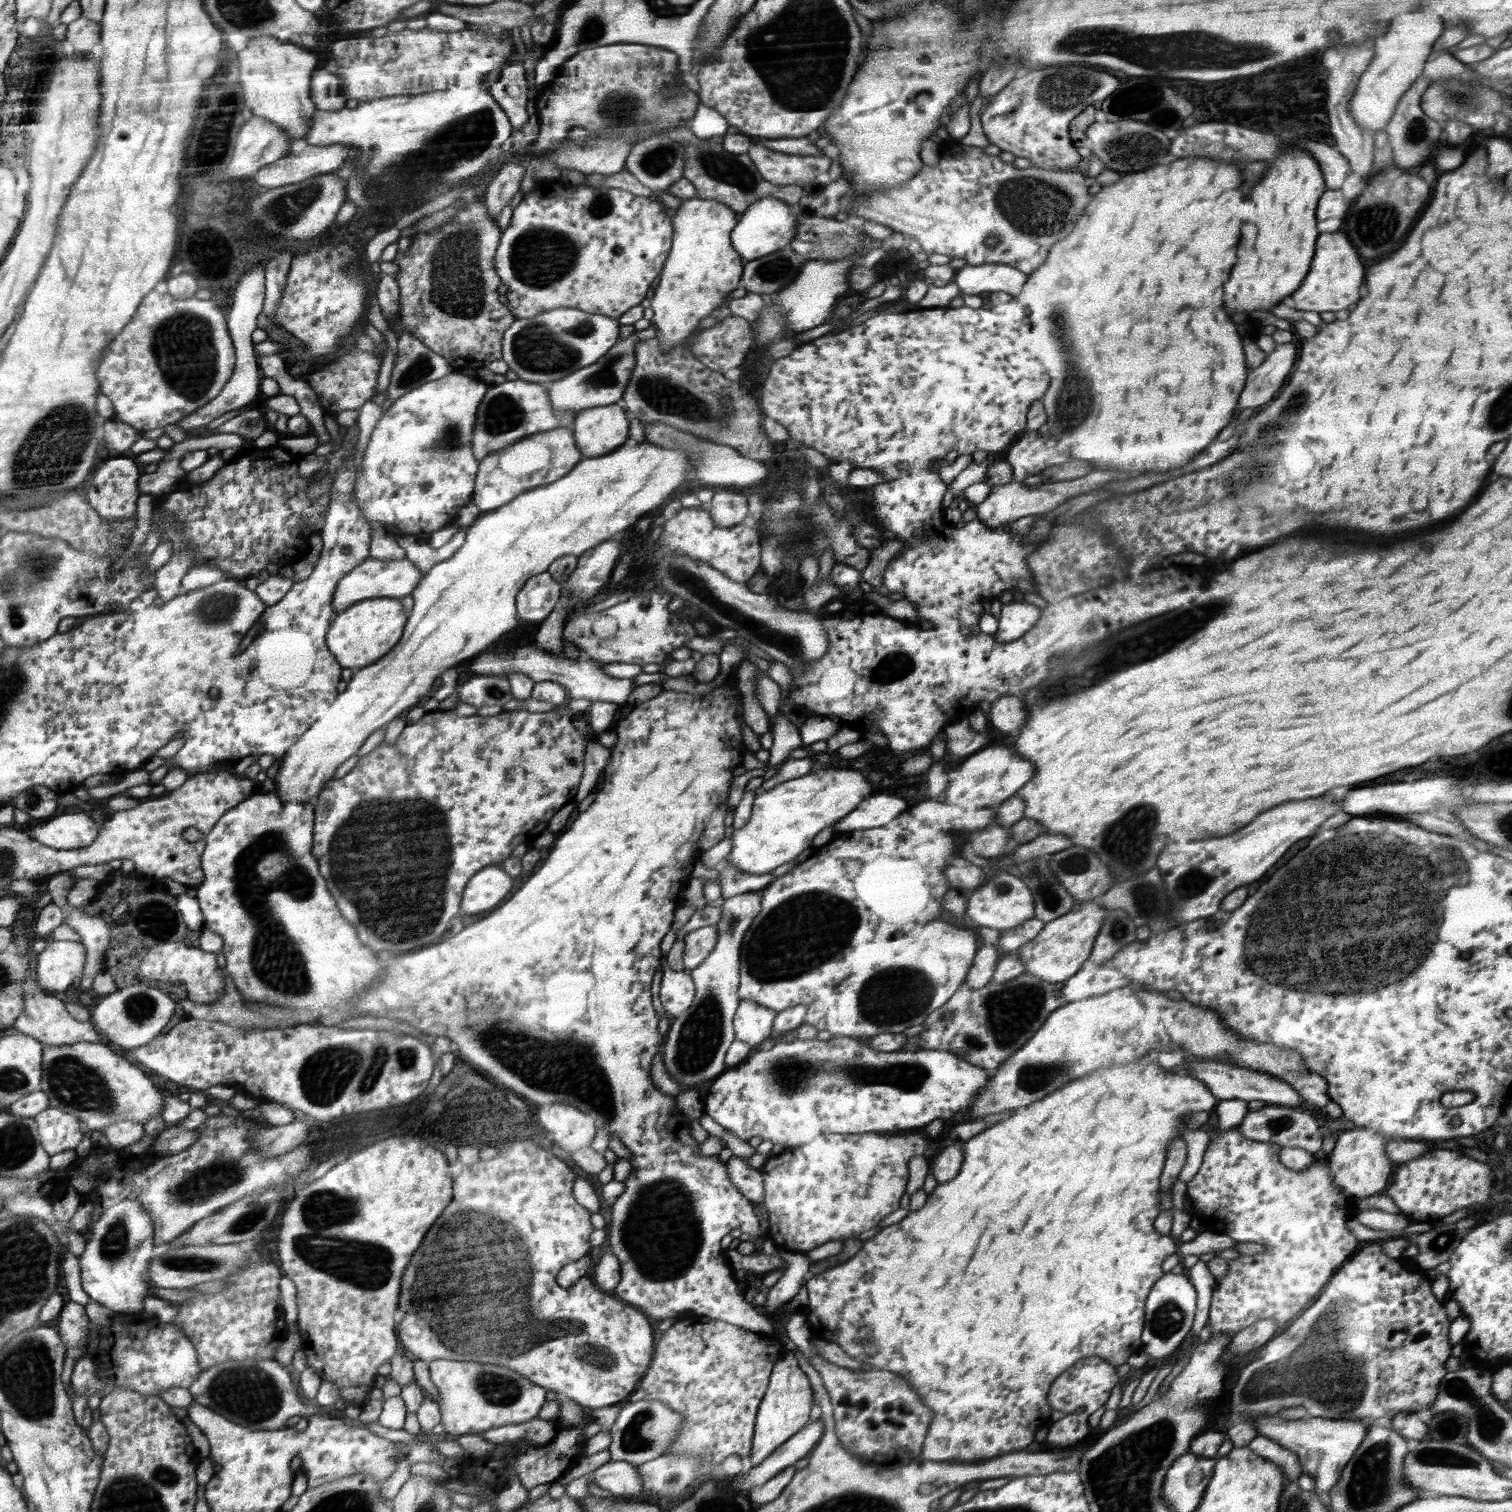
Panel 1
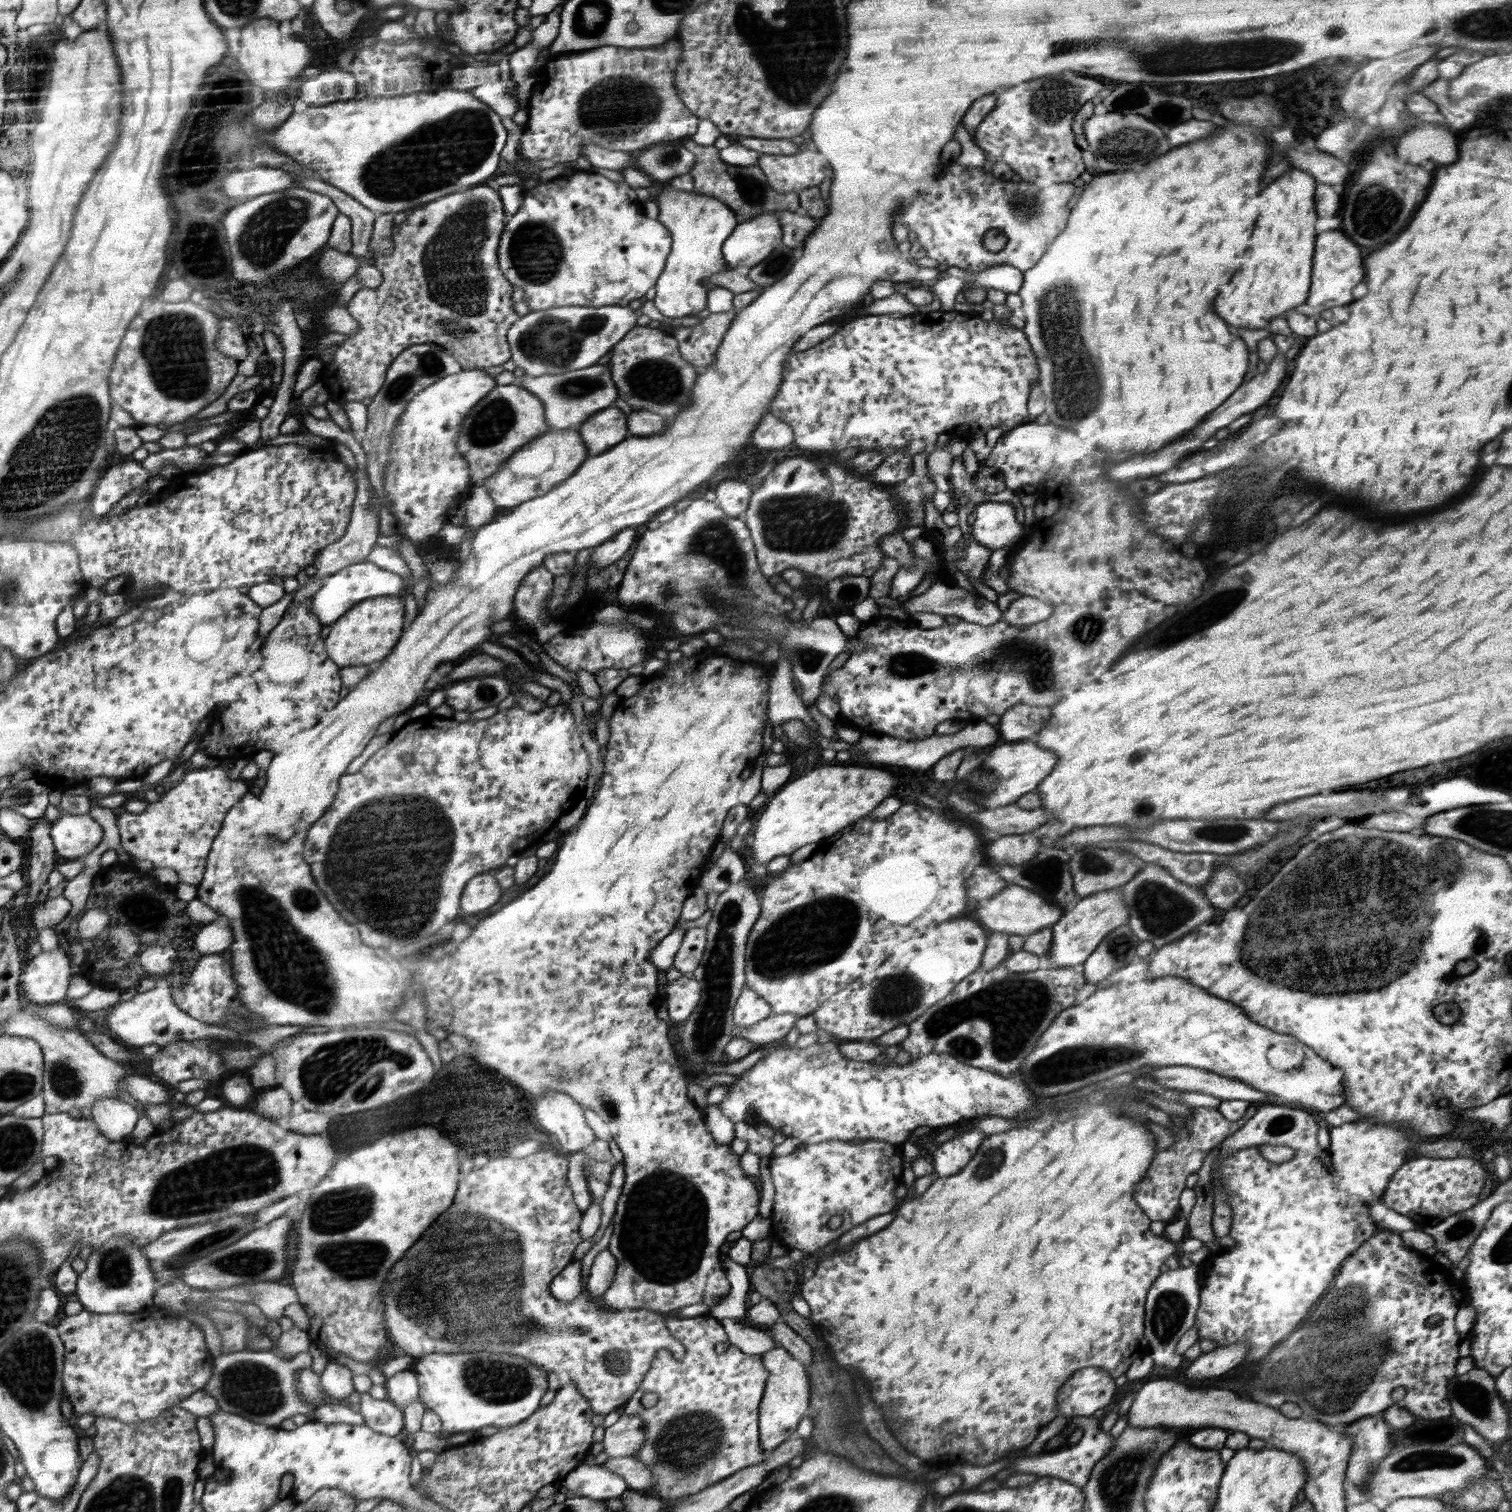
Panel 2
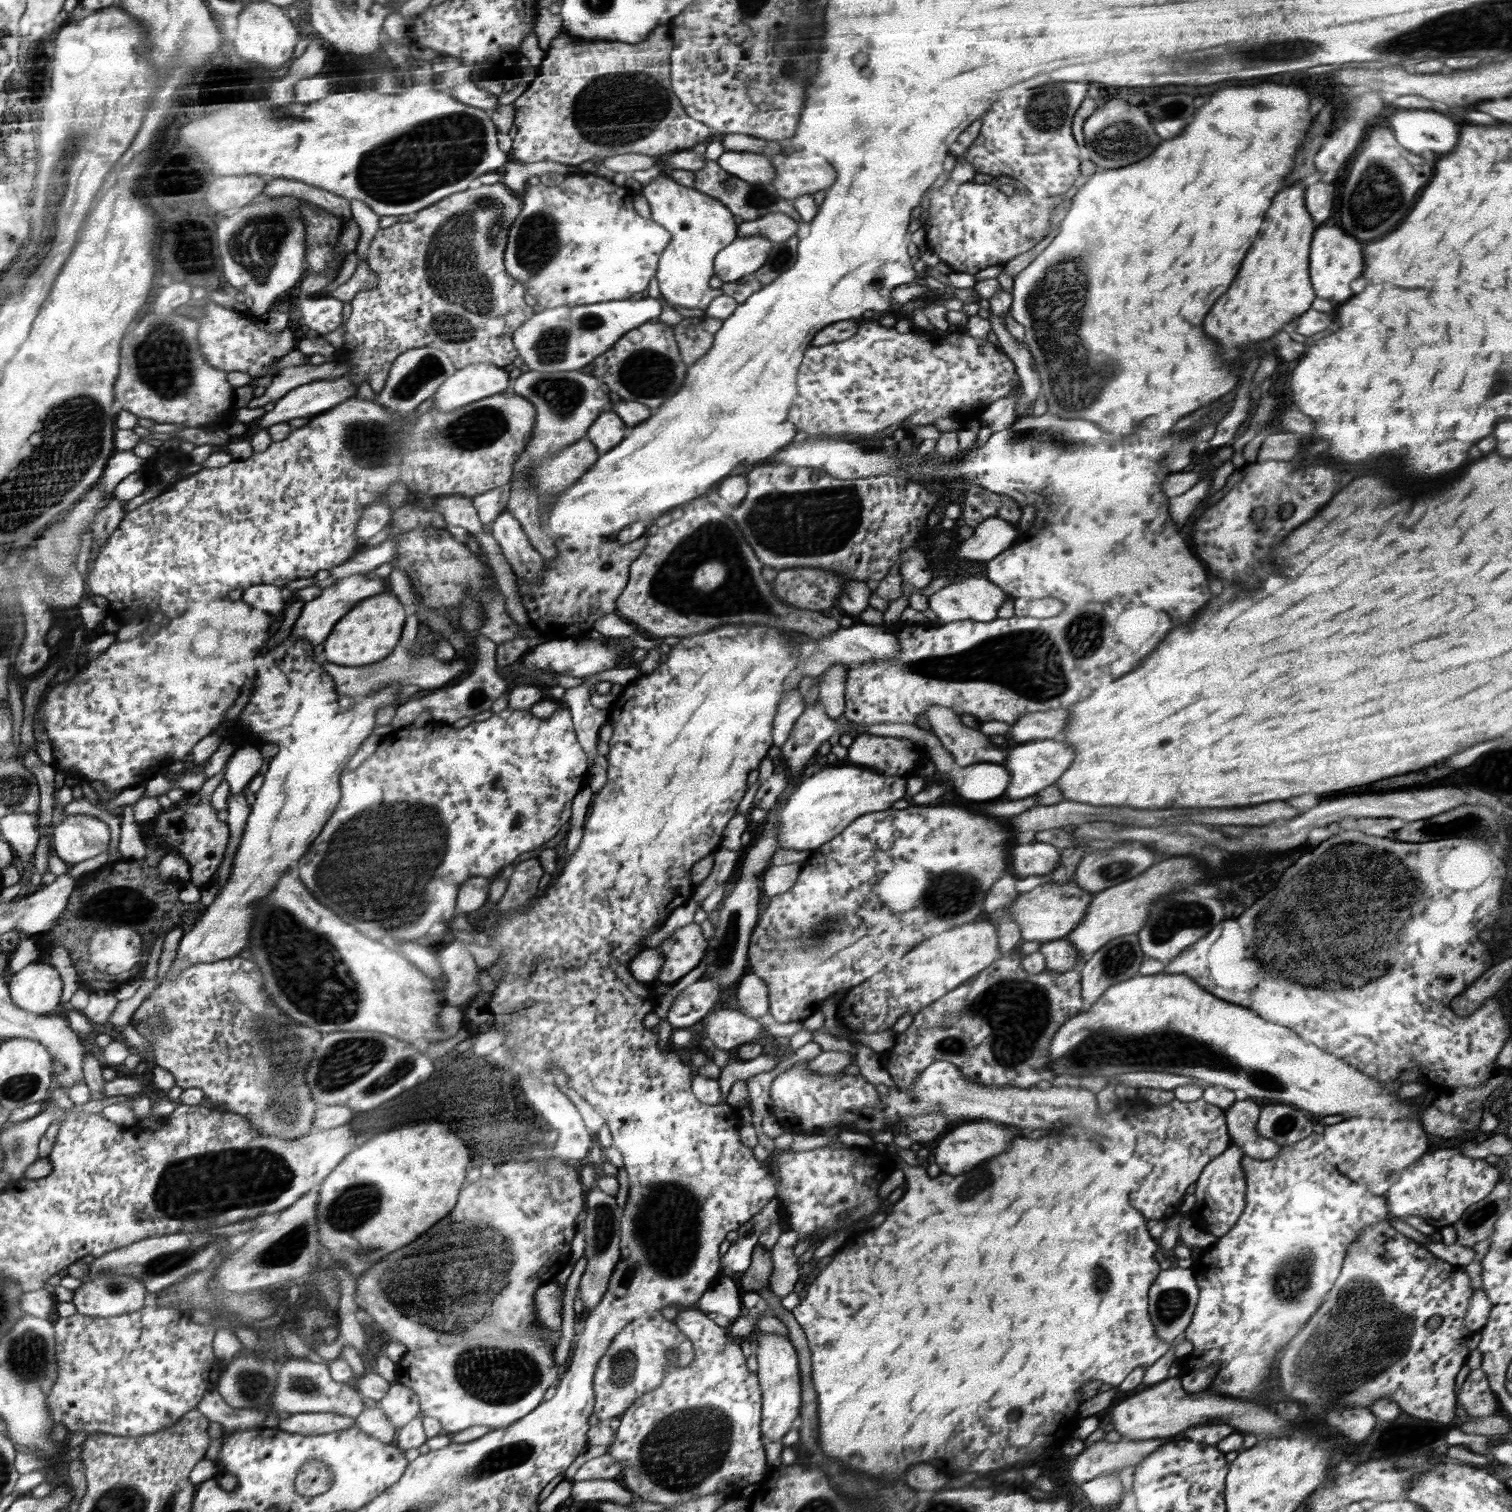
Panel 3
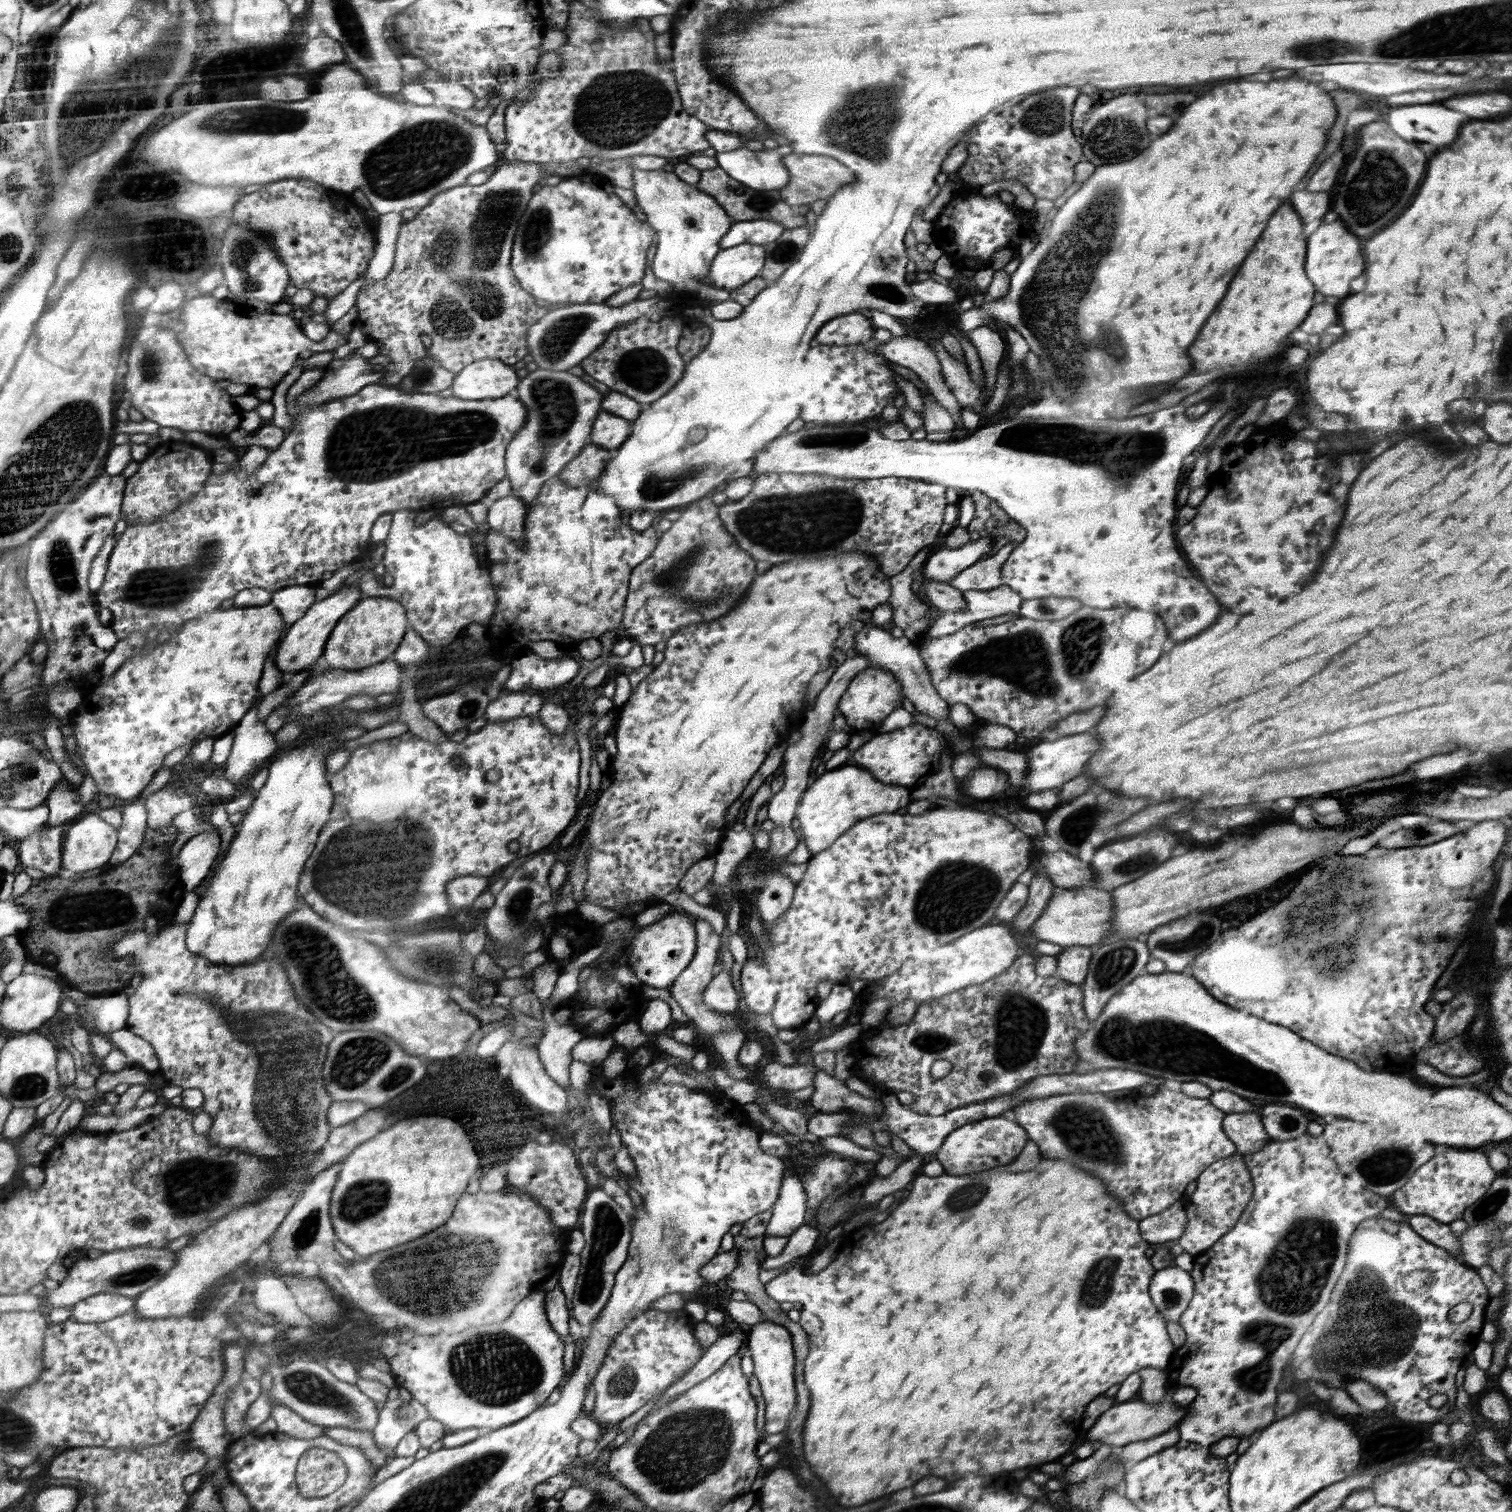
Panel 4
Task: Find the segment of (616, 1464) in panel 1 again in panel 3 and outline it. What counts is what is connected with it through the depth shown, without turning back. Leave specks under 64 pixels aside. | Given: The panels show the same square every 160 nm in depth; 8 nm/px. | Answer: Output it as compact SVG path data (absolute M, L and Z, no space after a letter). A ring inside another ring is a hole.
M619 1479L574 1482L570 1502L588 1500L610 1501L631 1508L632 1495Z

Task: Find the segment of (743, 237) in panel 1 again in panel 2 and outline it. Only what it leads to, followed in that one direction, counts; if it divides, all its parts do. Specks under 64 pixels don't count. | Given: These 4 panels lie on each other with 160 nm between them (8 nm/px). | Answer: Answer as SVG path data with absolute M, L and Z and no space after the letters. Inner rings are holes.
M766 212L740 223L724 241L723 257L727 270L738 266L752 268L770 256L783 240L783 225L776 212Z

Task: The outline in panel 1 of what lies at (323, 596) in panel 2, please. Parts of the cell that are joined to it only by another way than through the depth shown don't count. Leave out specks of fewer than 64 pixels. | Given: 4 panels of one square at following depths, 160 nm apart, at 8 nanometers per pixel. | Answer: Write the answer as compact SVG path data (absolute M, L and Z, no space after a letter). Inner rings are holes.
M405 556L395 557L392 561L380 561L368 558L363 565L356 566L340 580L334 594L335 611L343 612L343 610L354 605L355 602L372 598L407 597L414 592L415 586L419 584L419 580L423 576L420 570Z

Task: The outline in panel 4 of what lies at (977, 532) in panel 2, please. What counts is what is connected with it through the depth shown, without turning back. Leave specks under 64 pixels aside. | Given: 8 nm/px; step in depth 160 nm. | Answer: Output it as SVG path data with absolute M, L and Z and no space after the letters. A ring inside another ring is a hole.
M991 538L970 541L956 549L945 546L944 549L932 553L923 565L923 577L925 580L948 583L956 574L960 574L960 571L978 562L992 547Z

